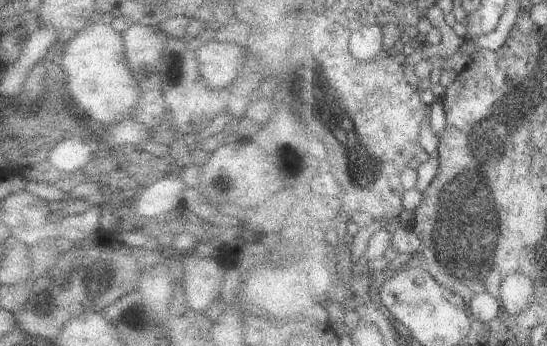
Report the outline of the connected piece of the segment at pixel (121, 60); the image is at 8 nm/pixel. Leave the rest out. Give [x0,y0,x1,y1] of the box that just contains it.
[61,21,139,125]

